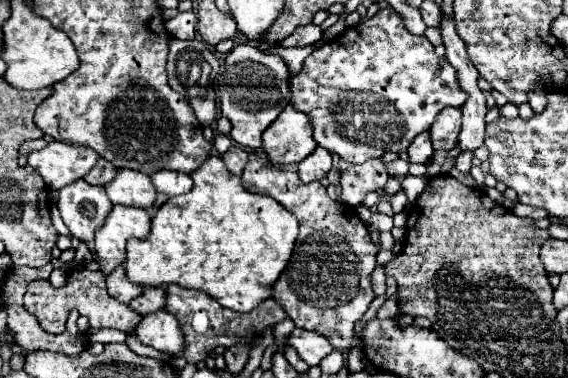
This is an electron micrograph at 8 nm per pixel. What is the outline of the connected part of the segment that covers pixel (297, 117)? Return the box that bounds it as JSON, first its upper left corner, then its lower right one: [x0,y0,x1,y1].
[262,103,318,163]

